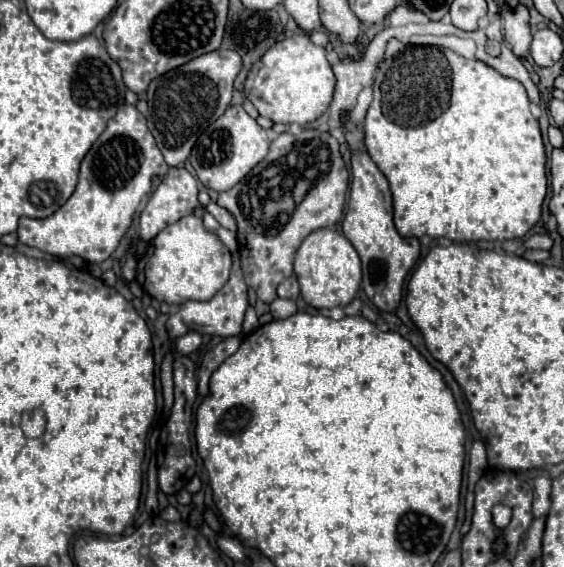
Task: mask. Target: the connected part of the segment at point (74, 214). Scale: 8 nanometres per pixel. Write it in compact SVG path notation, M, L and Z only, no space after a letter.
M123 105L83 157L77 189L67 203L45 219L19 219L19 243L57 257L77 255L89 263L103 263L127 233L141 199L151 191L151 179L155 175L163 177L167 169L145 117L135 105Z

